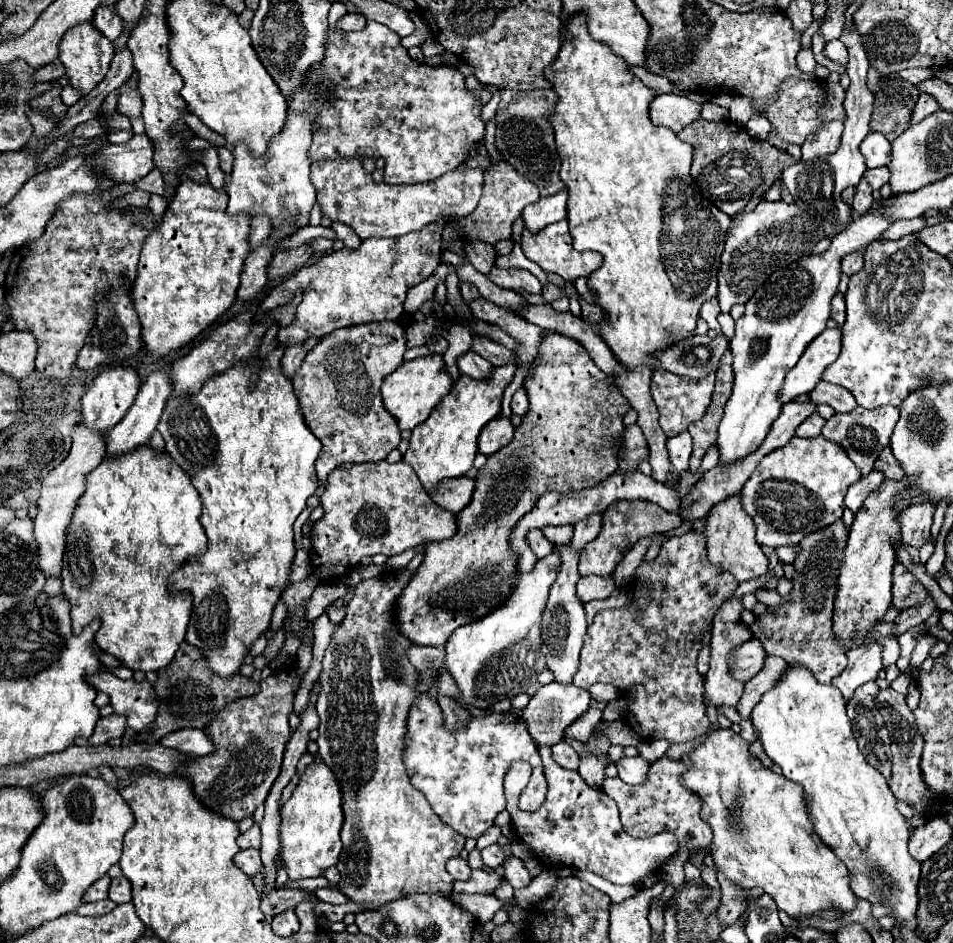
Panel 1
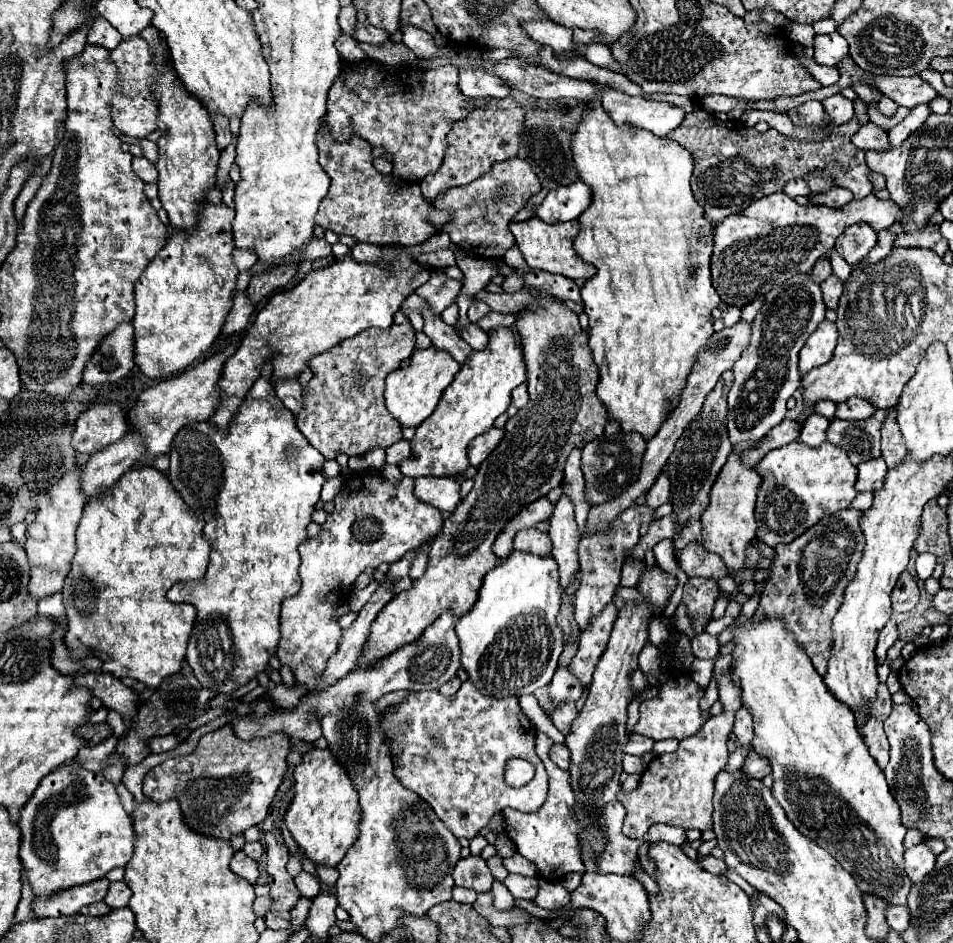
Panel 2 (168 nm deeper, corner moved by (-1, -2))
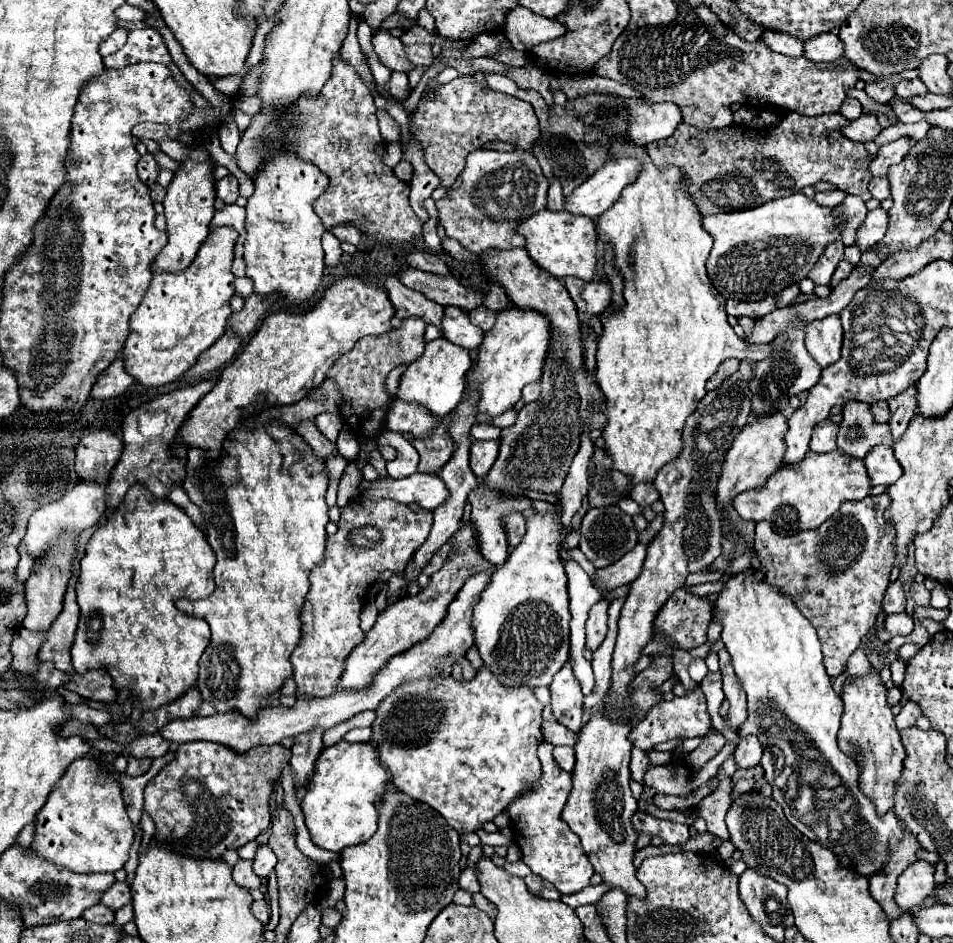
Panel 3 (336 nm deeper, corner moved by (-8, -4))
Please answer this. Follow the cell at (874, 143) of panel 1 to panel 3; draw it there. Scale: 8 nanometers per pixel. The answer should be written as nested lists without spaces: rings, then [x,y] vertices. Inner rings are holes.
[[[861,115],[859,119],[855,119],[847,127],[843,127],[843,135],[847,135],[847,139],[857,141],[857,143],[875,141],[879,131],[881,131],[881,127],[879,127],[875,115]]]

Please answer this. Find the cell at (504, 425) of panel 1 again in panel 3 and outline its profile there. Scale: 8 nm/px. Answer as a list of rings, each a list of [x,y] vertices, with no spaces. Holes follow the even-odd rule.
[[[473,441],[469,465],[477,479],[483,479],[487,475],[487,471],[493,467],[497,459],[497,453],[499,453],[497,441]]]

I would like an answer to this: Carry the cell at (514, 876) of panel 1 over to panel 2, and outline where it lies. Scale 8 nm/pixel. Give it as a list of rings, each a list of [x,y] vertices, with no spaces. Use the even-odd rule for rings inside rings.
[[[508,875],[504,879],[504,885],[514,895],[514,899],[534,899],[538,893],[538,881],[536,877],[524,877],[524,875]]]

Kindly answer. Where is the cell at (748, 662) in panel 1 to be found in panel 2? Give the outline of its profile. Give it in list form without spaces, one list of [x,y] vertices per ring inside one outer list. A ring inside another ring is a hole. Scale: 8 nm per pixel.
[[[730,653],[718,655],[714,677],[718,681],[718,691],[720,691],[720,701],[724,705],[724,713],[718,717],[710,717],[696,735],[680,741],[674,753],[654,757],[648,763],[634,791],[620,789],[618,801],[626,809],[626,819],[622,827],[622,833],[626,837],[642,839],[648,833],[648,829],[656,823],[666,823],[666,825],[674,825],[682,829],[698,829],[698,831],[712,829],[714,779],[728,763],[730,753],[726,749],[726,741],[734,725],[734,713],[742,705],[740,689],[736,689],[736,685],[732,685],[732,677],[728,677],[730,669],[732,669],[732,655]]]

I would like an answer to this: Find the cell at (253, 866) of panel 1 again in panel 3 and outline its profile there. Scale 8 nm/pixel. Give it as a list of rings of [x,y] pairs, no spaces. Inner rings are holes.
[[[239,859],[233,867],[233,881],[243,889],[259,889],[261,887],[261,879],[253,873],[251,861],[243,861],[243,859]]]

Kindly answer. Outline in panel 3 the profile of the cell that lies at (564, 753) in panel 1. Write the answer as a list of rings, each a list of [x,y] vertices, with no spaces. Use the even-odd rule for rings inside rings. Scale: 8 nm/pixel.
[[[555,747],[553,757],[561,769],[573,771],[573,765],[575,765],[575,749],[573,747]]]

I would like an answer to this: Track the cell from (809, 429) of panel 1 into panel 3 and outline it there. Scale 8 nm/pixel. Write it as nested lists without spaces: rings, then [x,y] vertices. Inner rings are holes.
[[[829,419],[821,421],[815,427],[815,431],[813,431],[811,451],[815,451],[815,453],[827,453],[827,451],[837,449],[837,443],[835,443],[837,441],[837,431],[839,431],[839,427],[833,421],[829,421]]]

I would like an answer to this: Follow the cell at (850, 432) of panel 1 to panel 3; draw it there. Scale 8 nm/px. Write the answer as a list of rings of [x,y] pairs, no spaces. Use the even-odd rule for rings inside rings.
[[[851,401],[843,405],[843,421],[839,423],[837,445],[843,453],[863,459],[875,445],[893,445],[889,425],[875,423],[871,415],[871,403]]]

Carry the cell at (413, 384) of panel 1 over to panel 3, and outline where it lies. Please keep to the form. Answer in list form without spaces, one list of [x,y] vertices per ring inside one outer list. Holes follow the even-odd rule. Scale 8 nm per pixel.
[[[439,337],[435,341],[425,343],[425,353],[405,369],[397,397],[401,401],[425,405],[435,417],[441,419],[441,417],[449,415],[457,407],[457,403],[461,401],[461,397],[465,393],[469,369],[471,369],[469,351],[459,347],[459,345],[453,345],[451,341],[447,341],[443,337]]]

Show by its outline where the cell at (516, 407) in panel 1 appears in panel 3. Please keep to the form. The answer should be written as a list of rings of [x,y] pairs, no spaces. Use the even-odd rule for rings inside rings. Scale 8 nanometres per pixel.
[[[535,381],[535,383],[529,383],[527,387],[523,387],[523,401],[525,403],[531,403],[539,397],[541,393],[541,381]]]

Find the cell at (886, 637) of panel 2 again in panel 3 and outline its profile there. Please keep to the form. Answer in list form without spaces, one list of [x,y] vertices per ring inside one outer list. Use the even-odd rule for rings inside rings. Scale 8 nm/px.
[[[899,613],[899,615],[887,615],[885,617],[885,629],[891,635],[909,635],[913,631],[913,617],[907,613]]]

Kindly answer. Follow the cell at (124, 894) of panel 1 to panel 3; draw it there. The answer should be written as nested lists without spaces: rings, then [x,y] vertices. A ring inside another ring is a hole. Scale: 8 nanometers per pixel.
[[[115,881],[107,891],[105,895],[101,897],[101,903],[105,907],[111,907],[113,911],[121,909],[123,905],[127,905],[131,901],[131,891],[129,891],[129,885],[125,881]]]

